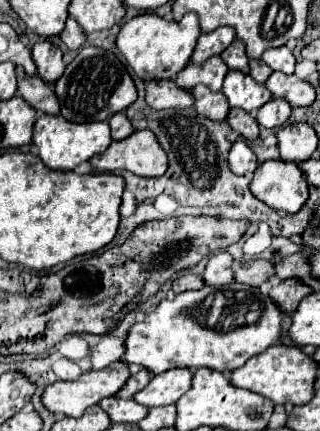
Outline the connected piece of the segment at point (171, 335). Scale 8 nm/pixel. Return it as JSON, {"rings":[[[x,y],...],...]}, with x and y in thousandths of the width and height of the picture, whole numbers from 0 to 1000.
{"rings":[[[728,654],[697,677],[716,691],[709,715],[728,729],[728,761],[647,761],[616,747],[603,719],[628,710],[647,682],[672,677],[672,668],[641,664],[616,677],[553,682],[541,696],[509,696],[472,729],[453,733],[447,747],[422,747],[397,775],[391,803],[397,817],[378,831],[403,845],[447,845],[466,863],[503,868],[528,854],[672,854],[684,863],[728,863],[753,854],[784,826],[816,821],[841,803],[866,798],[878,784],[878,747],[891,724],[847,696],[847,687],[822,687],[809,668],[766,664]]]}

